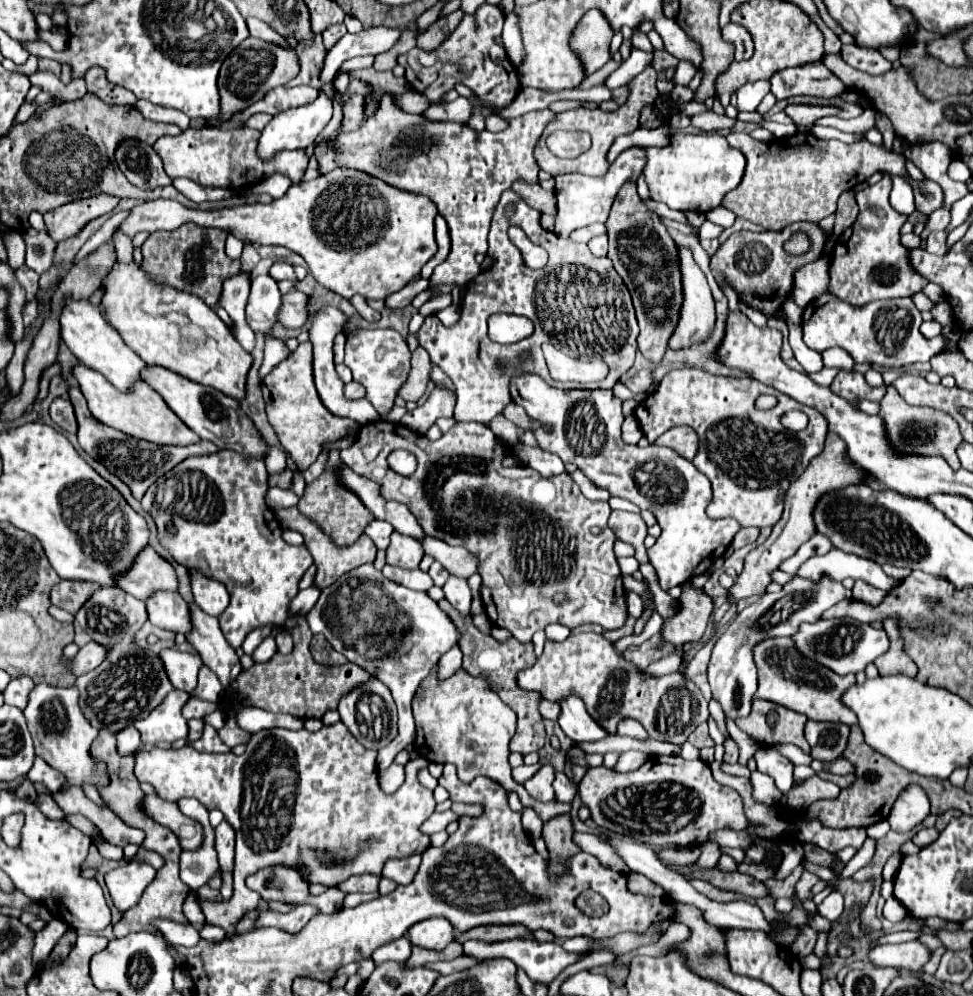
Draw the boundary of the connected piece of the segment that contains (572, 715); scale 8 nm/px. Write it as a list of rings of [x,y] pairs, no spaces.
[[[566,697],[560,701],[560,707],[562,707],[562,713],[558,723],[574,743],[592,743],[592,741],[610,737],[610,733],[590,717],[582,699]]]

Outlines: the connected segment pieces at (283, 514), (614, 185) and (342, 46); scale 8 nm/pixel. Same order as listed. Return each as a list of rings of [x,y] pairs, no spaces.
[[[296,507],[276,511],[276,519],[278,519],[282,525],[286,525],[288,529],[296,529],[296,531],[300,531],[300,533],[304,535],[304,543],[306,543],[306,547],[310,549],[310,553],[312,553],[312,557],[314,557],[314,563],[316,563],[316,567],[318,567],[314,585],[318,585],[320,589],[324,589],[326,585],[332,585],[342,573],[348,573],[350,569],[358,567],[358,565],[370,563],[370,561],[374,561],[374,557],[376,557],[374,543],[372,543],[368,537],[360,537],[360,539],[358,539],[354,545],[350,545],[350,547],[336,547],[336,545],[330,541],[330,537],[326,537],[312,521],[306,521],[306,517],[302,517]]]
[[[632,147],[632,149],[626,149],[624,153],[620,153],[618,159],[612,163],[612,167],[608,169],[608,173],[602,177],[588,177],[588,175],[580,175],[580,173],[558,175],[556,177],[558,215],[556,215],[554,233],[558,237],[568,237],[570,231],[574,231],[578,227],[586,227],[590,223],[606,223],[610,205],[612,205],[614,197],[618,195],[618,189],[628,181],[632,181],[632,183],[638,181],[642,167],[644,167],[644,159],[646,159],[644,149]]]
[[[372,27],[356,35],[346,33],[326,55],[326,65],[320,75],[322,85],[332,81],[342,61],[358,57],[358,55],[380,55],[392,49],[398,43],[398,39],[400,39],[400,31],[390,27]]]

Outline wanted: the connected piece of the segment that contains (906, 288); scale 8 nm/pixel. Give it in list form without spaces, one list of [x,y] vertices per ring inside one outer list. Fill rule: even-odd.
[[[882,177],[876,185],[856,193],[856,203],[860,207],[858,219],[840,235],[834,247],[828,293],[854,307],[864,307],[876,299],[910,297],[928,283],[916,273],[910,273],[910,265],[906,265],[906,247],[900,243],[900,227],[908,217],[894,211],[890,205],[890,189],[892,181]]]

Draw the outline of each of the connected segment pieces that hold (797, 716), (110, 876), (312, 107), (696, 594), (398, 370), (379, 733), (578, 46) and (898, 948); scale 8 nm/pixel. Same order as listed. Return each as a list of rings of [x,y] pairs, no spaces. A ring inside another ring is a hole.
[[[754,699],[752,713],[736,725],[760,743],[794,743],[804,753],[810,753],[810,745],[804,739],[804,723],[806,717],[802,717],[802,713],[790,711],[784,705],[776,705],[766,699]]]
[[[120,863],[120,867],[106,873],[106,887],[118,911],[128,911],[138,905],[146,885],[154,879],[156,869],[146,863]]]
[[[320,89],[320,95],[310,105],[294,107],[272,117],[272,121],[262,131],[258,153],[264,157],[272,157],[276,151],[282,151],[282,149],[306,149],[314,145],[316,137],[322,133],[322,129],[328,125],[330,119],[332,119],[332,99]]]
[[[684,583],[676,613],[664,619],[662,623],[660,629],[662,641],[670,645],[700,641],[712,609],[714,609],[714,601],[704,589],[698,589],[692,583]]]
[[[352,329],[352,331],[346,333],[346,359],[344,359],[344,365],[350,367],[354,381],[358,381],[358,383],[366,389],[366,399],[376,407],[376,411],[378,411],[380,417],[382,417],[382,413],[386,413],[386,409],[390,409],[390,407],[394,405],[394,399],[396,399],[396,395],[398,395],[398,389],[400,389],[400,387],[406,383],[406,379],[408,379],[408,373],[410,373],[410,349],[408,349],[406,341],[402,339],[402,335],[400,335],[398,331],[394,331],[394,329]]]
[[[372,679],[368,681],[366,685],[350,691],[338,705],[338,713],[342,717],[342,723],[350,729],[350,733],[356,737],[358,743],[362,743],[366,749],[382,749],[386,747],[398,733],[398,715],[396,715],[396,705],[394,705],[394,699],[392,699],[392,693],[390,689],[386,689],[386,685],[382,685],[382,681],[378,679]],[[360,703],[368,703],[370,705],[370,713],[368,711],[360,711],[358,705]]]
[[[590,9],[572,31],[570,47],[578,55],[586,75],[598,71],[610,59],[610,41],[614,29],[600,9]]]
[[[920,941],[882,945],[882,947],[874,947],[868,959],[874,967],[898,967],[906,971],[920,971],[924,963],[930,959],[930,949],[926,955],[926,947]]]

